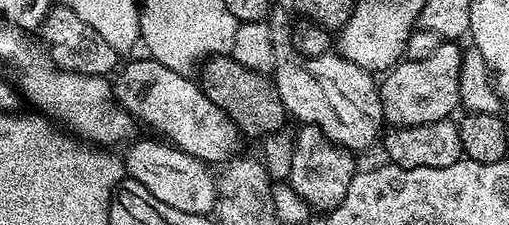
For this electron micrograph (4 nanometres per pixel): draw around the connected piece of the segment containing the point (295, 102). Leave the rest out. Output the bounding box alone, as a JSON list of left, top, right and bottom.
[271,28,383,151]

